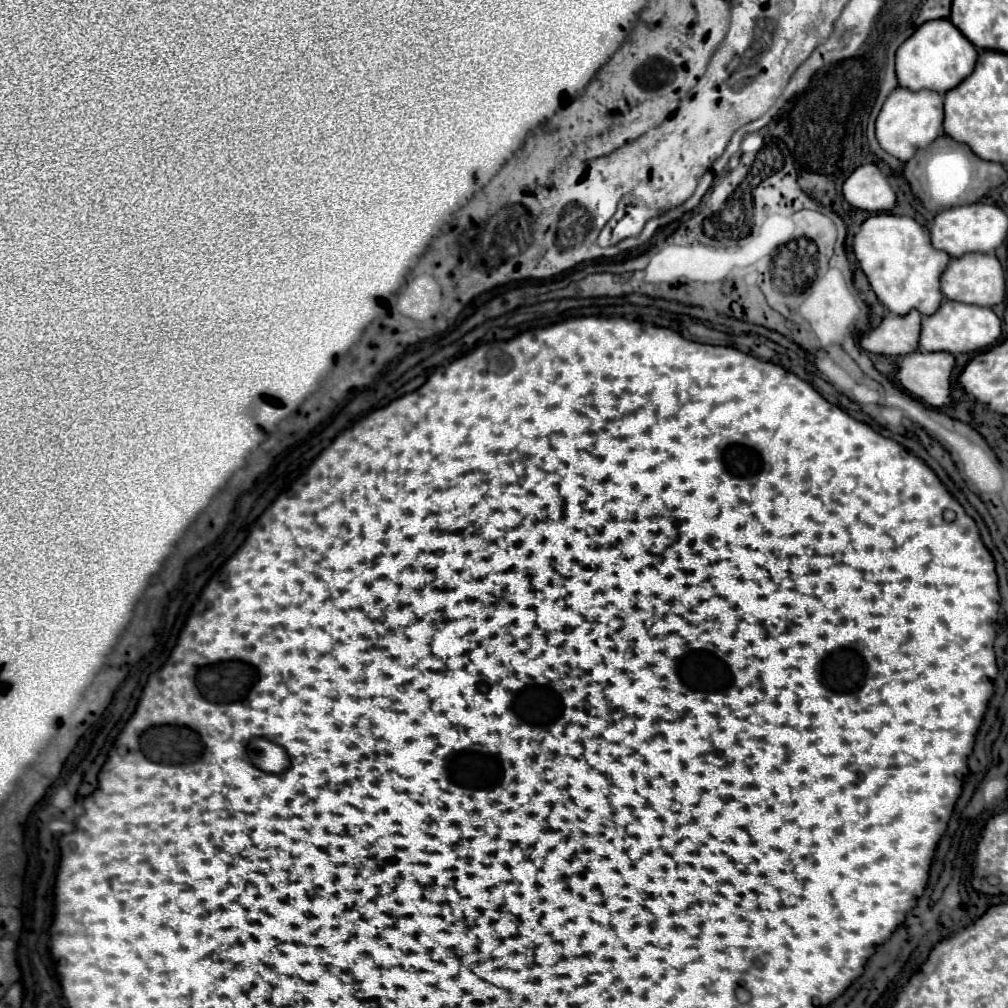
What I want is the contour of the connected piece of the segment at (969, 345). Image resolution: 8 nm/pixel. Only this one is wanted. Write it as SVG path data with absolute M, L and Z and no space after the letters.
M945 299L935 315L923 317L919 347L923 351L933 351L933 353L945 351L945 353L961 355L961 353L987 351L997 343L999 337L1001 337L1001 319L993 313L993 309Z

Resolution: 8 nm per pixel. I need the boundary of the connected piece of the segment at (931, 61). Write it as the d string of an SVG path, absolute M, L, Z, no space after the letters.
M949 19L939 21L927 21L923 23L899 49L897 49L897 79L899 85L911 91L919 89L931 89L939 95L947 93L947 89L953 89L963 81L963 77L971 75L971 69L977 61L977 49L951 25Z

